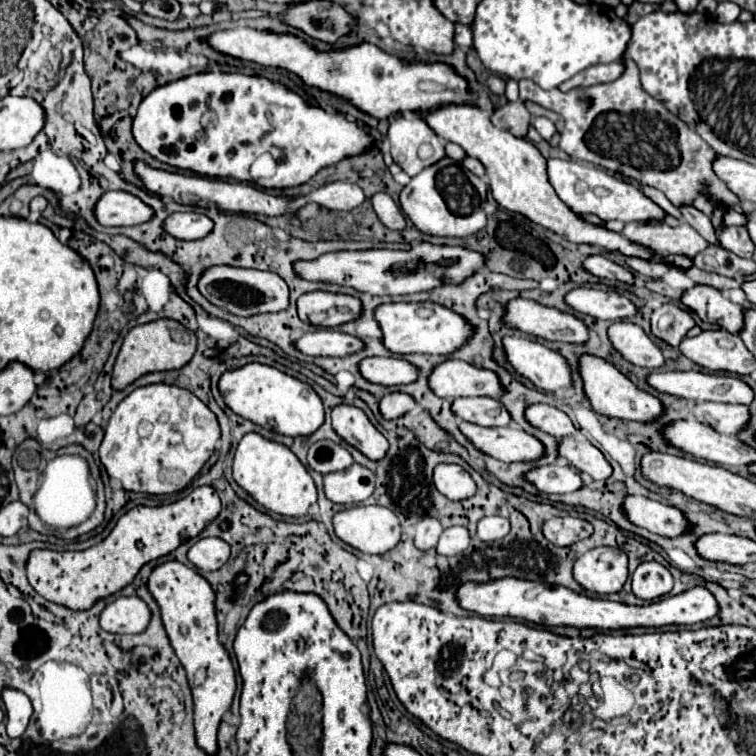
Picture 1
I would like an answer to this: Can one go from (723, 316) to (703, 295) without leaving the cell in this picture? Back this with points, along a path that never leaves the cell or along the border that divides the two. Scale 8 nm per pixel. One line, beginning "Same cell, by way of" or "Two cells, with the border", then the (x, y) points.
Same cell, by way of (713, 295)

